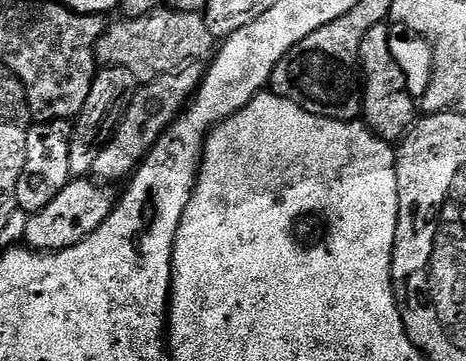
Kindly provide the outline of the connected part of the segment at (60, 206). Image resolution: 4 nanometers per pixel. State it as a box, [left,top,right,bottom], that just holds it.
[25,177,116,252]

